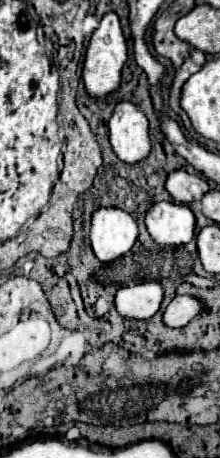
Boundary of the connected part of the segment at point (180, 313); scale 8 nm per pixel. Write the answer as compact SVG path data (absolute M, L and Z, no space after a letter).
M175 295L163 313L163 323L173 329L185 327L197 313L201 313L201 309L203 303L199 299L189 295Z

